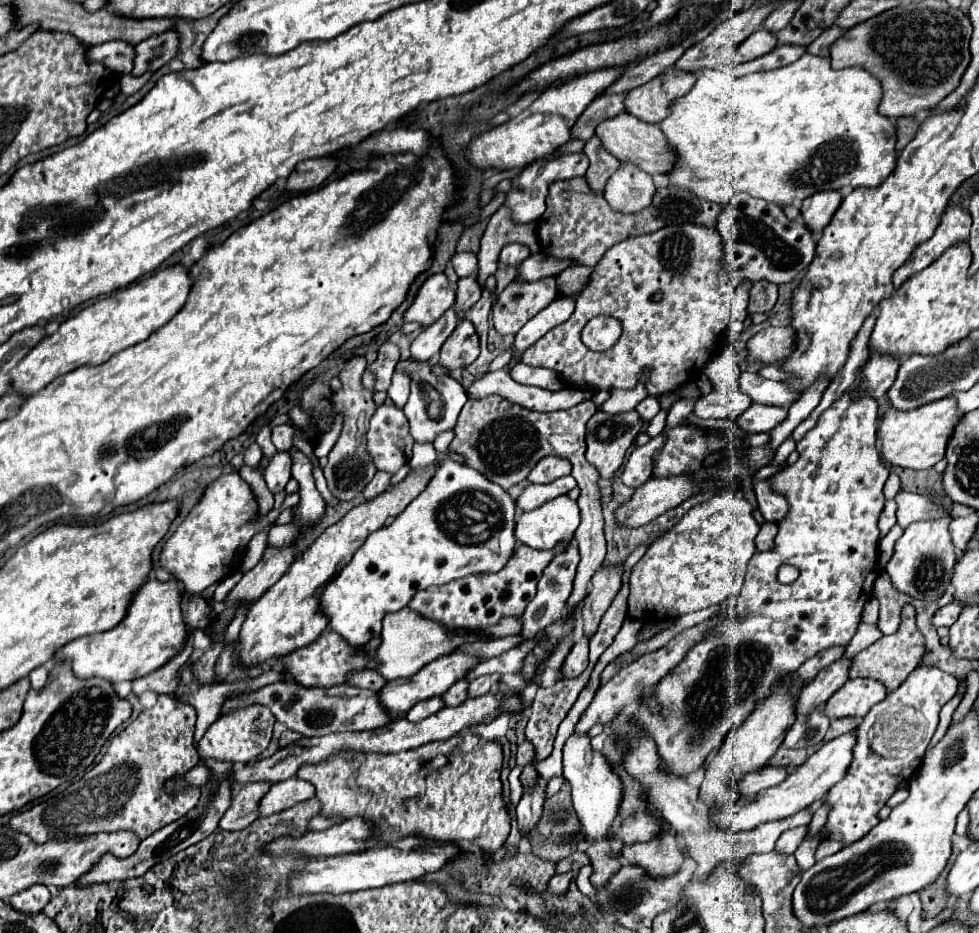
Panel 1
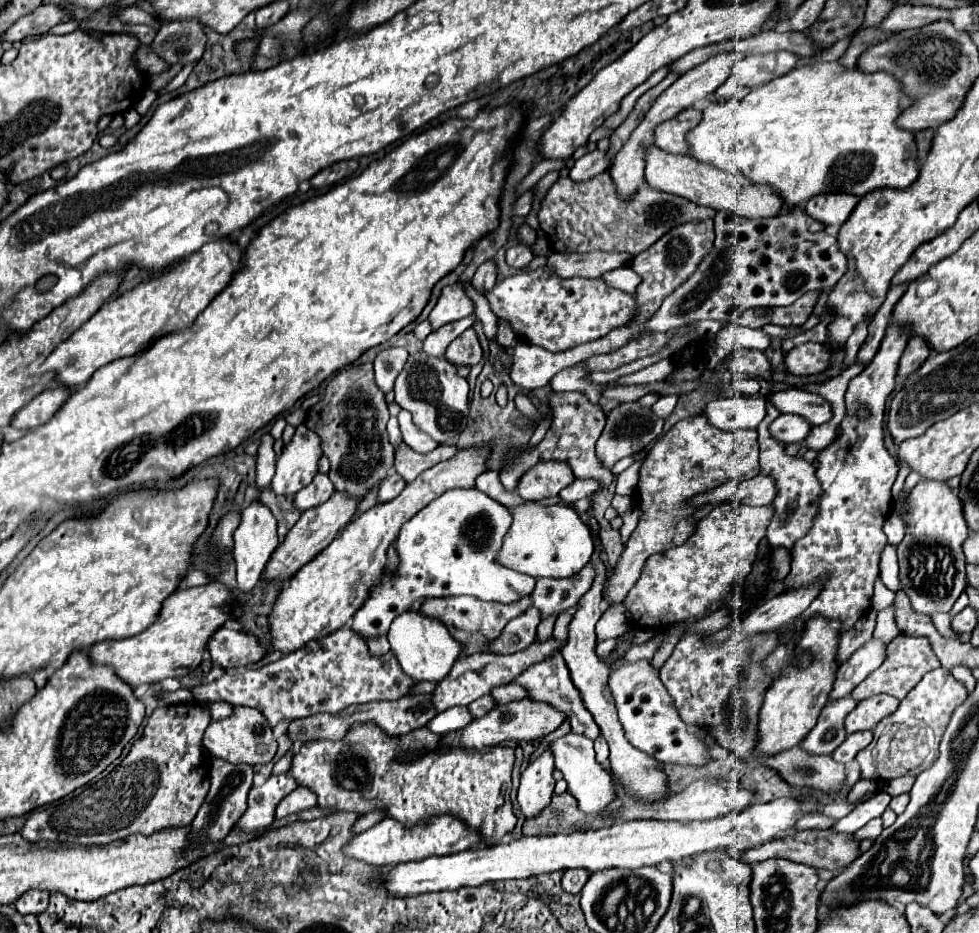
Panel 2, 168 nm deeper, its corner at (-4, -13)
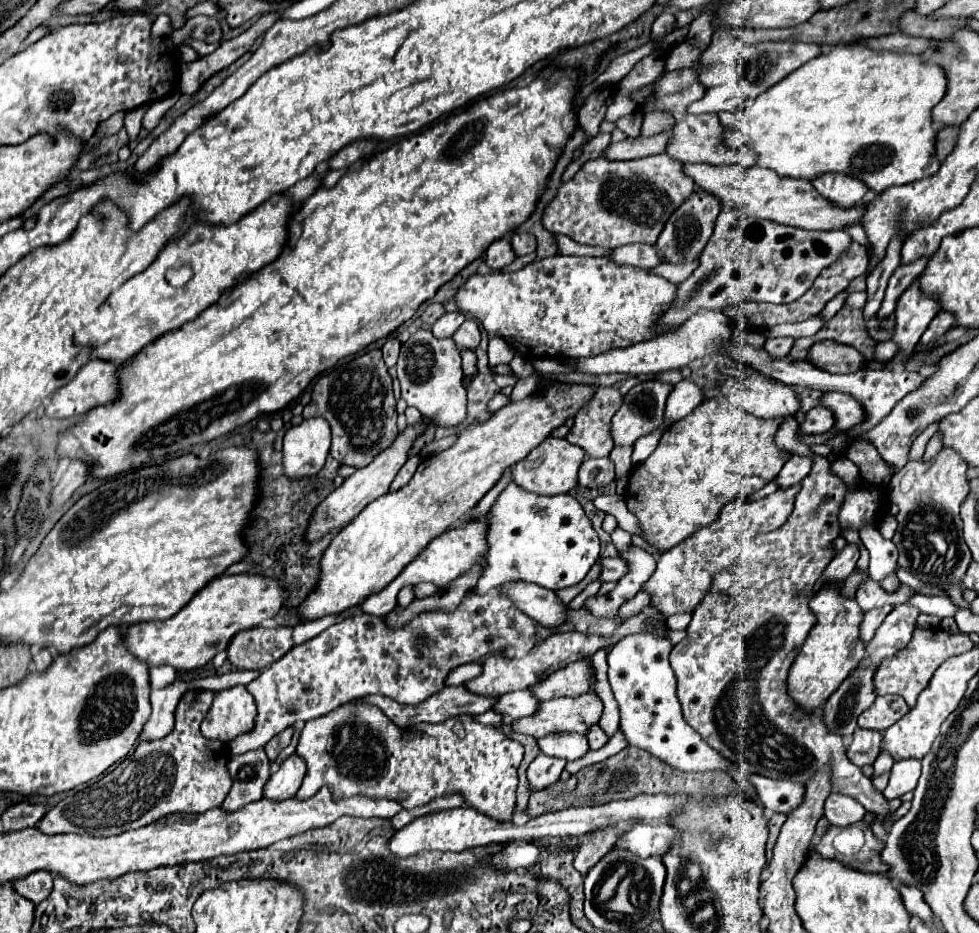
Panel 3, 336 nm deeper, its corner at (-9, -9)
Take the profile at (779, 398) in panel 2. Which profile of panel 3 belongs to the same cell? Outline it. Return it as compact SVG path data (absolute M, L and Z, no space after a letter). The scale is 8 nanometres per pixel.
M823 393L823 397L819 399L819 405L833 411L833 415L835 415L835 429L841 429L841 431L861 423L863 417L865 417L861 405L855 399L851 399L851 395Z

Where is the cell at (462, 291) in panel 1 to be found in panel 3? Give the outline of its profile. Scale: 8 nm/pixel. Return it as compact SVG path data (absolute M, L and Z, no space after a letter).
M503 237L499 241L493 241L489 245L489 249L485 251L485 263L493 269L493 271L499 271L503 269L505 265L513 263L515 261L515 253L511 249L511 243L509 243L509 237Z

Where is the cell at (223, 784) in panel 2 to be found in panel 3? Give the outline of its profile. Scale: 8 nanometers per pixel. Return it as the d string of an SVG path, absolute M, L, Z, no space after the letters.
M263 749L231 757L227 769L233 785L227 793L227 799L221 803L223 811L239 811L239 807L245 807L247 803L259 801L263 797L263 785L271 775L269 759Z

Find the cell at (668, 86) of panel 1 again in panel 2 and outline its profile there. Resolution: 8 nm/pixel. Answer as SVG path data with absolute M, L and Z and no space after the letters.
M690 107L688 111L678 113L674 119L656 127L656 133L654 133L656 135L656 147L660 147L662 151L668 151L668 153L688 155L690 145L686 141L686 135L700 121L702 121L702 111L698 111L698 109Z

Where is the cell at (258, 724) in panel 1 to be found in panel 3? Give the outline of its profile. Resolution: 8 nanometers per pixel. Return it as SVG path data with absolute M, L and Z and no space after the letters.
M237 685L215 695L207 717L201 723L201 733L207 739L229 743L237 735L255 727L255 715L257 707L253 695L245 689L245 685Z

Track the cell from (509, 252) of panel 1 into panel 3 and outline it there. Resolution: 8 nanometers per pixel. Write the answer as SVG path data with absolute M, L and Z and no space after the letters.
M517 233L511 237L511 245L513 245L513 251L517 257L523 257L523 255L529 255L535 251L537 243L535 243L535 237L529 235L529 233Z

